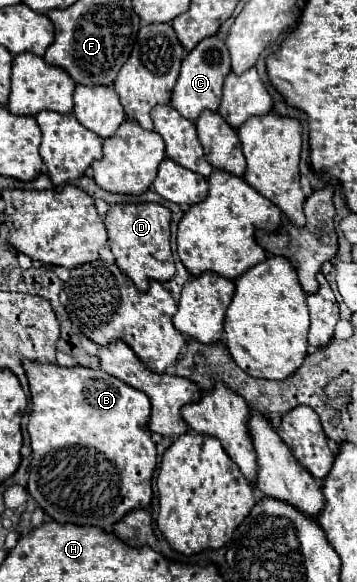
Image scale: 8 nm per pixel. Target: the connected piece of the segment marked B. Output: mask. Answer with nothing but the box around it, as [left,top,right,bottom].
[23,359,157,533]

